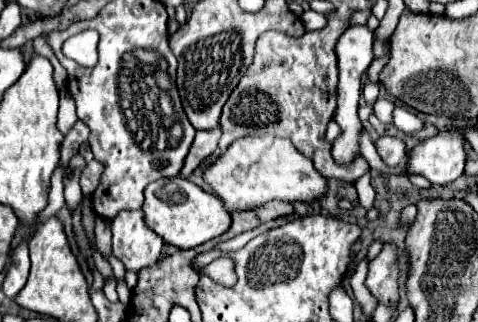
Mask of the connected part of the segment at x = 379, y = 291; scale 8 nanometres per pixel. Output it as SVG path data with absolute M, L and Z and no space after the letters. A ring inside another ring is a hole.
M386 243L380 251L380 255L370 261L366 287L372 295L378 297L382 303L396 303L398 301L398 279L400 279L400 267L398 267L398 249L394 243Z

